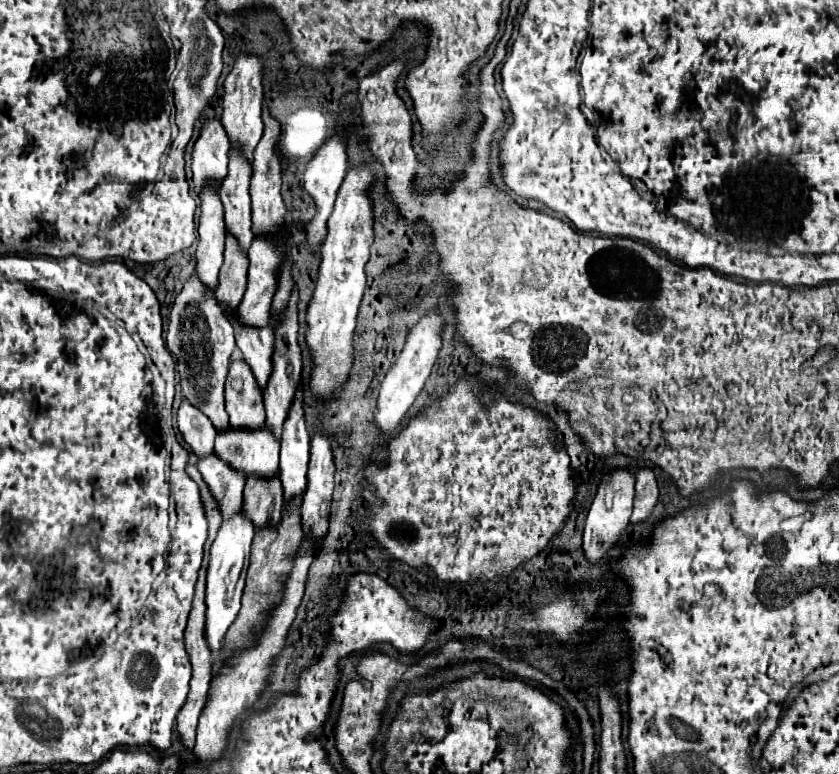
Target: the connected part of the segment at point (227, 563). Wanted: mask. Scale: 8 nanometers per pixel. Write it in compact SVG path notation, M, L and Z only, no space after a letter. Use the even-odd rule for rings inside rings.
M240 512L232 520L220 526L218 536L212 544L210 564L208 564L208 582L206 582L206 644L210 652L220 652L228 626L234 622L240 610L240 598L244 590L252 538L254 538L254 528L248 520L242 518L242 512Z

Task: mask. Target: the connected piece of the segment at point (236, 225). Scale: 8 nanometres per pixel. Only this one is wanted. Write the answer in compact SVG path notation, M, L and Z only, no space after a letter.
M232 148L228 176L220 186L220 200L224 206L226 234L232 234L236 240L240 240L244 252L254 240L254 234L250 230L250 178L250 164L242 158L242 154L236 148Z

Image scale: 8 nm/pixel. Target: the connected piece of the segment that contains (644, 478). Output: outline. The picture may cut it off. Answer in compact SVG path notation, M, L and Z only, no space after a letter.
M642 468L636 472L636 496L634 496L632 524L648 522L652 518L656 504L658 504L656 476L650 468Z

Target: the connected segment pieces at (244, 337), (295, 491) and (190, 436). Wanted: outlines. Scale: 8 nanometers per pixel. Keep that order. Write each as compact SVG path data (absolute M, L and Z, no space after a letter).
M232 316L230 322L236 330L236 346L240 348L244 362L248 362L260 390L264 390L268 374L272 374L272 328L248 328L234 320L236 318Z
M298 388L296 398L292 402L292 410L284 422L280 442L280 482L284 490L284 504L304 494L308 460L310 460L310 436L304 424L302 388Z
M186 400L178 410L178 430L198 458L206 458L208 454L214 452L216 430L212 422L198 408L190 406Z

